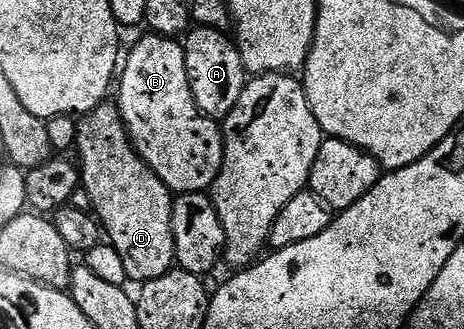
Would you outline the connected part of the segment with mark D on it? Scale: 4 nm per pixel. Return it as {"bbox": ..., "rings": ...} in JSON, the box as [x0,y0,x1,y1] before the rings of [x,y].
{"bbox":[76,103,177,283],"rings":[[[102,103],[77,121],[76,153],[80,188],[89,196],[108,244],[119,251],[126,278],[144,283],[168,273],[177,259],[171,227],[174,194],[133,150],[116,104]]]}

